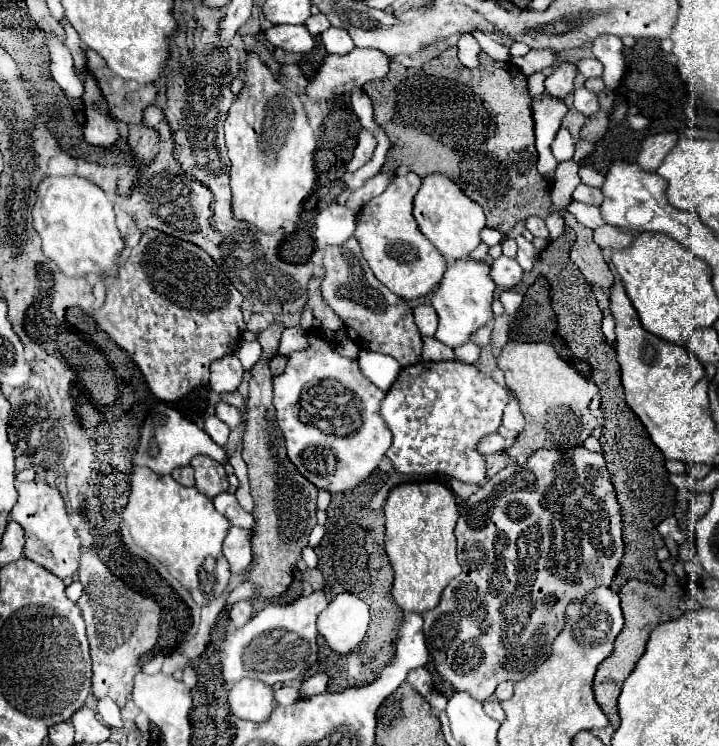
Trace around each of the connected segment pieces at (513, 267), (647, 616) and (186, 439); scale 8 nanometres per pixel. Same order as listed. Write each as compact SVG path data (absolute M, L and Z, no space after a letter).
M501 256L497 260L493 260L491 264L491 274L493 282L497 284L497 288L503 288L503 290L511 290L515 288L521 278L523 278L523 268L519 266L519 262L515 258L507 258L507 256Z
M665 538L665 546L669 548L671 552L671 558L663 562L663 572L665 572L665 582L663 586L655 586L655 584L649 584L649 582L639 582L639 580L629 580L619 596L621 596L621 608L623 608L623 614L625 614L625 628L621 630L621 634L617 636L615 640L615 650L611 656L607 656L601 666L597 668L597 674L595 674L595 682L593 682L593 692L595 692L595 700L597 704L601 706L601 710L605 712L605 716L609 718L609 724L613 728L617 728L619 724L619 714L617 714L617 696L621 692L621 686L627 678L627 674L635 668L637 660L643 656L645 652L645 646L647 646L647 640L649 640L649 634L653 632L653 628L661 622L669 622L669 620L675 620L679 616L683 616L685 612L689 612L689 606L687 606L687 596L673 572L673 566L677 562L677 554L679 554L679 544L673 540L673 538Z
M157 404L143 422L139 446L137 446L133 460L137 466L147 466L157 474L171 474L175 468L187 466L191 462L191 458L197 454L205 454L205 456L211 456L213 460L217 460L219 464L227 464L225 450L221 446L217 446L201 428L197 428L193 422L185 420L175 408L171 408L167 404Z

